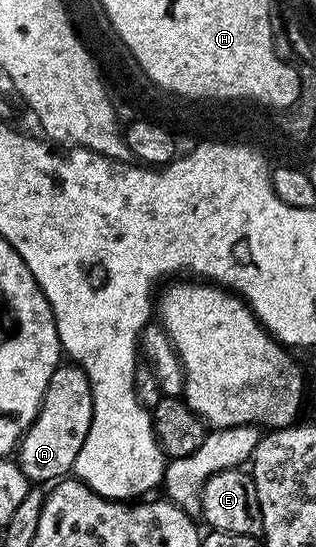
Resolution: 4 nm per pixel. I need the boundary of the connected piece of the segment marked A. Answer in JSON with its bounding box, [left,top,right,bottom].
[18,365,92,485]

